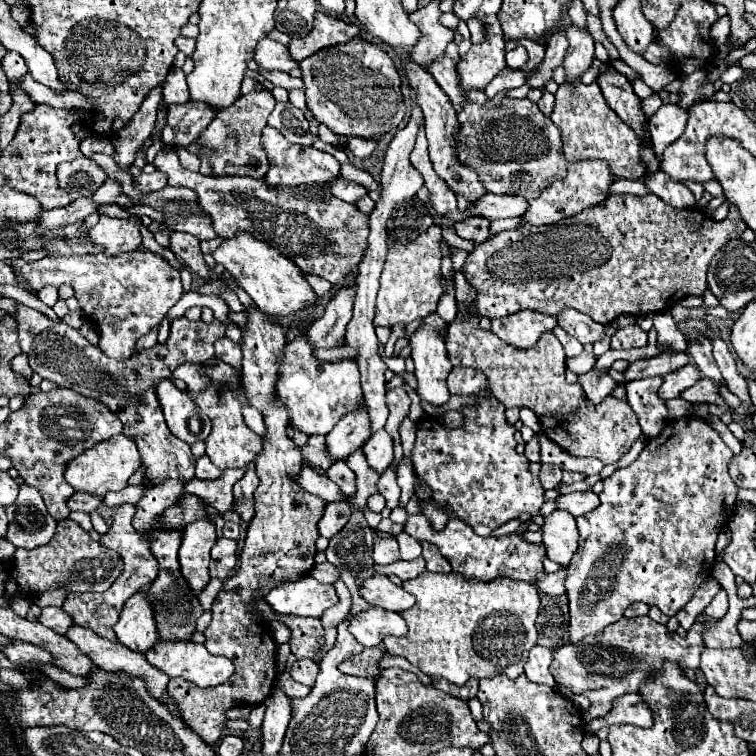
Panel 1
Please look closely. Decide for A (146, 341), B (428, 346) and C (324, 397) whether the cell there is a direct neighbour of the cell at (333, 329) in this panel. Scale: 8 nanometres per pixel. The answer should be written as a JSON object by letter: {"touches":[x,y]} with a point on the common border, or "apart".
{"A":"apart","B":"apart","C":{"touches":[306,339]}}

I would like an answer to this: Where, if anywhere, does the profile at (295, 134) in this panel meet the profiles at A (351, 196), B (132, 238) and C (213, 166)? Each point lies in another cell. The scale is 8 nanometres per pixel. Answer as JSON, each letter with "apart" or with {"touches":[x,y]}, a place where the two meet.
{"A":"apart","B":"apart","C":{"touches":[270,113]}}

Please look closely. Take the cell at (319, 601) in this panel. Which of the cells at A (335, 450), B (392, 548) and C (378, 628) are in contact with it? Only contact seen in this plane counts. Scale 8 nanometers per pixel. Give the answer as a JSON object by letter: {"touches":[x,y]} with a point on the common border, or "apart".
{"A":"apart","B":"apart","C":"apart"}

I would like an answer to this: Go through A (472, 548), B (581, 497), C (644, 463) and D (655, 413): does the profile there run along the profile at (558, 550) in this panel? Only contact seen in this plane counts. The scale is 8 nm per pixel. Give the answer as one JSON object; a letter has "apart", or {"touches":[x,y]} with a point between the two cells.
{"A":{"touches":[545,547]},"B":{"touches":[567,511]},"C":{"touches":[577,542]},"D":"apart"}

